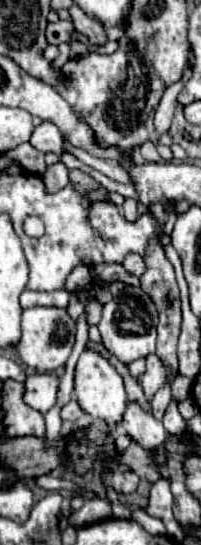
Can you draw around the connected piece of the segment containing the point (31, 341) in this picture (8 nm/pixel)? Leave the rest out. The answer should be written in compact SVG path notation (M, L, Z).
M30 307L22 311L22 337L16 343L20 359L38 369L38 371L54 371L66 365L68 355L74 345L76 335L76 321L68 315L66 309L60 307Z

